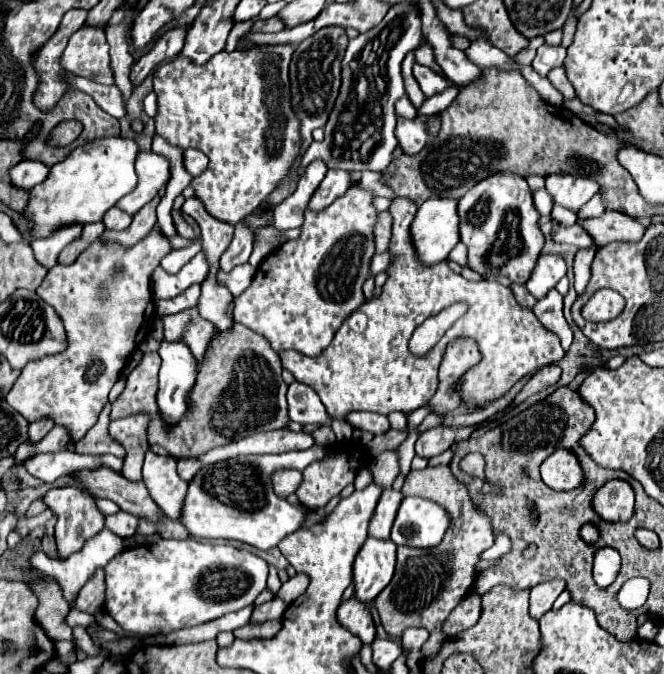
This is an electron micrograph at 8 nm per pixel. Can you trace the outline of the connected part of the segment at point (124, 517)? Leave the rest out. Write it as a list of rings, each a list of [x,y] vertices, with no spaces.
[[[117,511],[115,515],[105,515],[105,529],[109,529],[115,535],[121,535],[123,539],[127,539],[127,537],[135,535],[137,517],[129,515],[125,511]]]

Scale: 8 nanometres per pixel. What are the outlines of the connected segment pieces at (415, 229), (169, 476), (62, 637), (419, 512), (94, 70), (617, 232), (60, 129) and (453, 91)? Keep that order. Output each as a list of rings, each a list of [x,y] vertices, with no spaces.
[[[429,199],[425,201],[409,227],[411,241],[421,265],[431,267],[443,261],[457,245],[457,201]]]
[[[147,449],[143,463],[143,481],[149,487],[149,493],[157,507],[167,517],[177,521],[187,483],[179,479],[175,471],[175,459],[169,455],[157,455],[151,449]]]
[[[53,579],[45,583],[45,591],[41,591],[41,603],[37,607],[37,621],[43,631],[57,641],[71,641],[71,627],[63,623],[65,613],[69,613],[69,605],[65,603],[61,589]]]
[[[405,497],[391,529],[391,541],[417,549],[435,547],[441,543],[447,523],[449,519],[441,505],[421,497]]]
[[[83,25],[71,39],[61,57],[61,67],[81,77],[95,79],[103,85],[113,85],[109,67],[109,43],[101,27]]]
[[[605,211],[597,219],[585,219],[585,221],[579,219],[577,223],[583,225],[591,233],[591,237],[595,239],[595,243],[599,247],[613,243],[613,241],[637,243],[641,239],[641,235],[645,233],[645,225],[641,225],[637,219],[631,219],[625,213],[617,213],[617,211]]]
[[[63,121],[63,123],[57,123],[57,127],[53,127],[45,143],[49,143],[51,147],[63,147],[63,143],[73,143],[79,135],[81,135],[79,121]]]
[[[451,87],[449,91],[437,93],[437,95],[429,97],[429,99],[425,99],[425,101],[423,101],[423,107],[421,107],[417,113],[419,113],[419,115],[433,115],[433,113],[439,115],[439,113],[445,111],[445,107],[451,105],[451,101],[455,99],[457,93],[459,93],[459,87]]]

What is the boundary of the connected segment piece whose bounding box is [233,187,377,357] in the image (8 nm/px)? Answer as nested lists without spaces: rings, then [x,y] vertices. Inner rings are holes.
[[[353,187],[353,191],[349,189],[343,197],[339,197],[337,201],[333,201],[329,207],[321,211],[307,209],[305,221],[301,227],[303,229],[301,237],[279,245],[259,263],[253,283],[249,285],[247,291],[243,291],[235,299],[233,317],[239,323],[251,327],[255,333],[263,335],[277,353],[295,349],[309,357],[321,355],[321,351],[331,343],[341,323],[365,301],[361,287],[363,287],[363,281],[371,277],[369,263],[375,253],[373,223],[377,219],[377,211],[371,205],[371,197],[373,193]]]

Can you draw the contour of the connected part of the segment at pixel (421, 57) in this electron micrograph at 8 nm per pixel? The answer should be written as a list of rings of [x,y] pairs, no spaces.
[[[419,45],[419,47],[415,49],[415,61],[421,63],[421,65],[425,65],[425,67],[433,67],[435,71],[441,69],[441,67],[437,67],[435,53],[433,53],[433,47],[431,47],[431,45]]]

